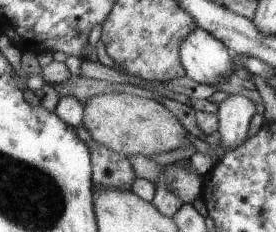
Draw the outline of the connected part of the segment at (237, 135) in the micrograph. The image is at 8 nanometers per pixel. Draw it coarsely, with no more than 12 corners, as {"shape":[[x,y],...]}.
{"shape":[[240,94],[219,104],[220,144],[245,141],[255,104]]}

